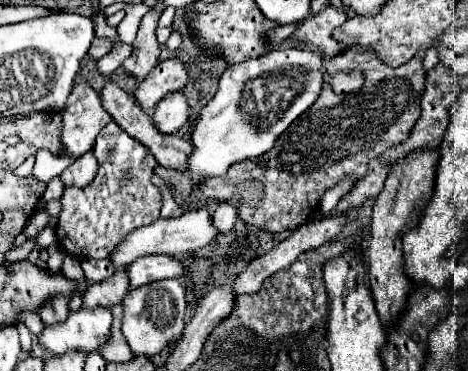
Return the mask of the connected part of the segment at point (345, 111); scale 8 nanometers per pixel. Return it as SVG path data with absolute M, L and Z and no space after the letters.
M353 45L341 51L339 55L335 55L333 59L327 59L325 69L329 77L333 77L343 69L361 69L365 83L359 91L345 93L345 95L337 95L331 89L331 85L325 83L321 97L301 117L297 117L297 121L293 121L293 125L289 125L289 129L285 129L285 133L277 137L273 149L263 155L267 159L267 169L263 173L251 175L251 161L235 163L227 169L225 175L207 177L205 181L201 181L199 191L205 197L211 197L219 203L233 205L239 211L239 217L245 225L255 225L257 229L265 229L271 233L281 233L289 229L293 231L297 229L297 225L303 225L309 221L309 217L313 215L313 211L321 201L321 195L327 189L335 187L345 177L359 183L367 175L369 163L373 159L381 157L387 149L397 147L409 139L409 133L417 123L417 117L421 117L421 97L425 91L423 59L413 57L411 61L399 67L391 67L383 59L379 59L379 55L371 47Z

